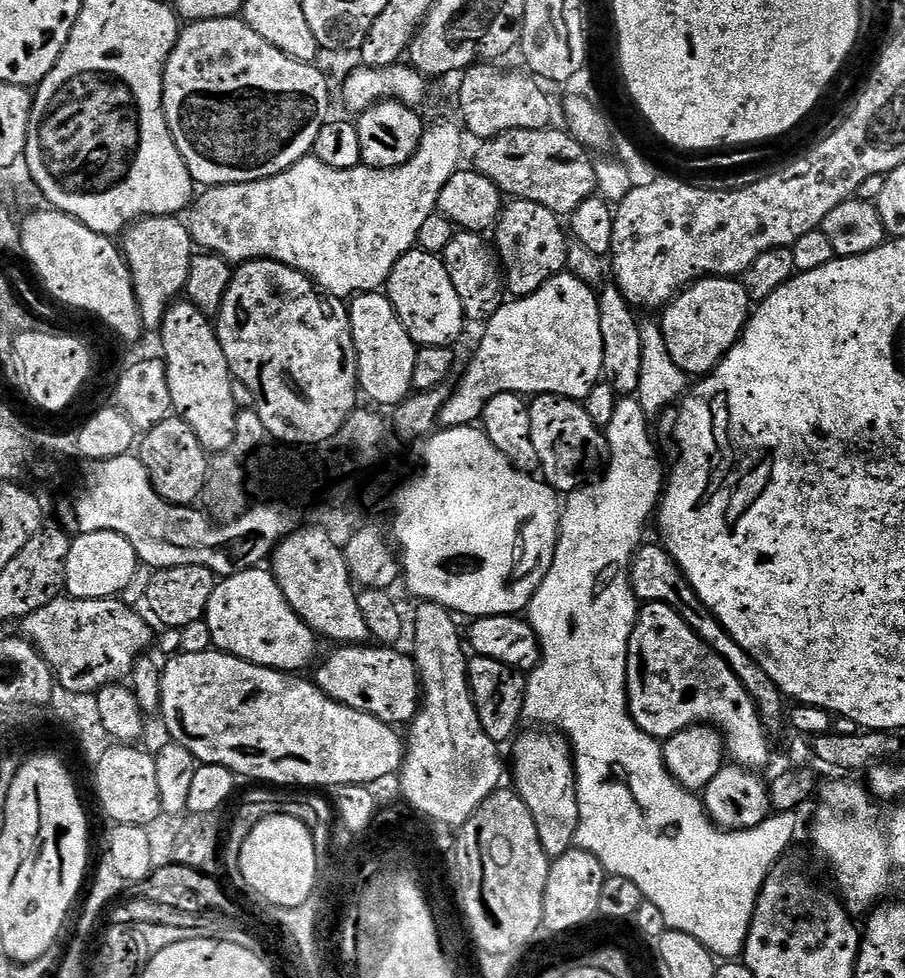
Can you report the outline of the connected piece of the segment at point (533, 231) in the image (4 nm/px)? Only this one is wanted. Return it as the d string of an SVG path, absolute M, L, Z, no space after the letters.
M512 198L500 209L500 218L494 225L495 251L502 265L503 283L509 297L519 298L534 294L552 276L559 276L567 266L569 237L556 216L538 202Z

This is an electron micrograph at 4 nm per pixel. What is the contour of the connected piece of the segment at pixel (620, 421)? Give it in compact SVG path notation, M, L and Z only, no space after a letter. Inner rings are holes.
M635 395L617 399L614 414L606 429L606 435L608 435L608 469L605 470L604 477L597 484L590 485L589 488L587 486L577 488L567 497L566 503L563 505L560 518L560 537L556 543L554 562L550 566L546 578L542 578L542 586L538 586L534 598L529 602L526 609L528 624L534 630L540 643L540 660L526 676L523 719L527 723L529 720L532 723L529 725L532 726L551 726L553 729L559 730L566 737L572 749L572 762L576 766L576 797L578 798L578 814L580 815L575 847L584 848L590 854L594 854L594 858L598 858L598 862L602 862L608 876L630 878L630 882L634 882L634 886L638 886L638 890L642 890L645 900L654 902L654 906L658 906L658 910L662 910L662 918L666 918L668 928L671 931L690 934L690 938L698 938L698 942L702 942L702 946L706 946L706 950L713 956L724 962L732 962L744 951L744 943L748 937L748 927L752 921L754 906L758 902L758 894L762 890L770 870L774 865L781 863L783 856L780 855L791 846L792 839L796 836L796 818L798 816L796 812L777 812L769 815L768 819L762 821L758 826L746 830L730 832L726 828L720 828L708 816L703 799L697 793L686 791L668 773L661 741L643 732L628 712L628 643L630 642L630 634L636 625L636 613L638 611L638 601L632 592L632 583L628 574L632 567L632 557L636 555L636 549L645 539L644 527L647 526L651 516L653 519L658 508L658 501L662 496L662 489L666 484L666 472L660 469L660 464L656 461L656 448L652 445L651 438L648 437L648 424L650 424L650 417L642 410L642 406Z

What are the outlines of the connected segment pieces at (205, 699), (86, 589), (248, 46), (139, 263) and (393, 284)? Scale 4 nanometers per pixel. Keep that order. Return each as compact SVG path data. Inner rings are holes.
M211 650L212 652L187 652L181 651L173 655L169 664L163 665L160 674L160 685L162 686L162 702L160 703L159 715L164 716L164 728L169 732L171 739L177 744L186 746L190 754L200 764L217 764L223 768L229 768L237 777L249 776L252 780L265 780L268 784L278 784L280 786L360 786L373 785L390 775L397 775L404 764L404 753L406 751L405 739L393 725L386 724L373 715L364 714L358 710L342 706L341 703L334 702L317 685L308 679L292 674L277 672L271 668L263 668L257 664L252 664L248 660L240 660L237 656L230 656L226 652Z
M86 532L77 535L70 546L70 558L66 558L67 595L75 600L110 600L119 597L132 584L138 561L134 546L126 542L122 534L113 532Z
M233 18L231 20L203 20L197 24L188 24L181 31L180 37L176 39L174 50L168 59L168 65L164 68L164 117L168 123L170 134L174 138L174 142L178 146L178 150L182 154L182 158L186 162L186 166L190 170L193 181L200 186L215 186L217 184L245 184L246 182L254 182L262 178L270 178L274 174L278 174L282 170L286 170L290 166L294 166L301 160L303 156L311 153L314 146L314 138L318 138L318 130L322 130L322 126L330 119L328 112L328 80L319 72L316 64L299 64L294 58L290 58L286 54L282 54L282 50L278 50L274 46L270 46L270 42L266 42L266 38L258 38L258 34L254 34L254 30L250 30L250 26L246 26L243 19Z
M176 216L144 217L124 230L122 251L131 272L141 327L145 331L159 331L170 305L184 292L195 248L187 223Z
M413 250L400 257L388 279L386 295L402 326L406 326L406 334L410 334L417 346L452 346L464 332L462 301L444 262L435 252Z

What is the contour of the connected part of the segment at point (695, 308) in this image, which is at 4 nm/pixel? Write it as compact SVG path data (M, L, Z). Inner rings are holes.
M705 276L677 292L662 315L664 317L659 317L658 323L666 338L670 358L674 358L689 377L703 378L712 373L724 361L724 355L740 341L744 327L748 325L750 301L739 279Z

